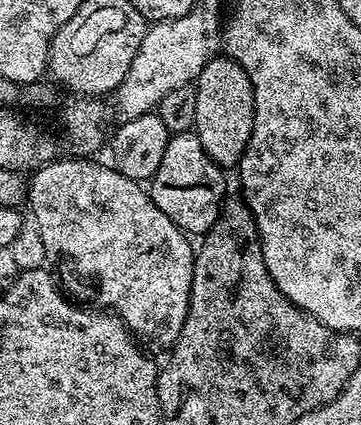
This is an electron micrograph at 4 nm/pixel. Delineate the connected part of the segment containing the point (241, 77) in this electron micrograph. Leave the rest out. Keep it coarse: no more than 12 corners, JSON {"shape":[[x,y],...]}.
{"shape":[[216,57],[193,86],[193,133],[234,168],[253,133],[253,85]]}

